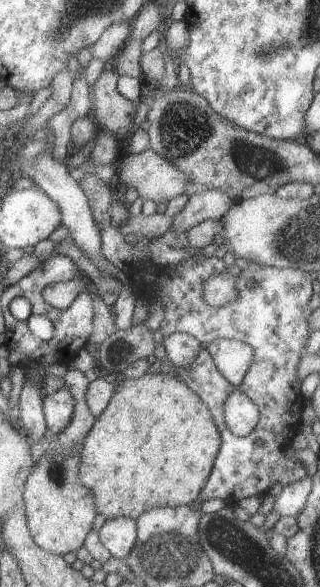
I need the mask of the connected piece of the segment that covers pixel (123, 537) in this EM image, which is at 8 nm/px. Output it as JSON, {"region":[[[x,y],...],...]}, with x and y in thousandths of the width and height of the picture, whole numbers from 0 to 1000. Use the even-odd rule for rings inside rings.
{"region":[[[378,879],[334,884],[306,906],[334,935],[359,951],[388,957],[428,928],[434,899],[425,884]]]}

